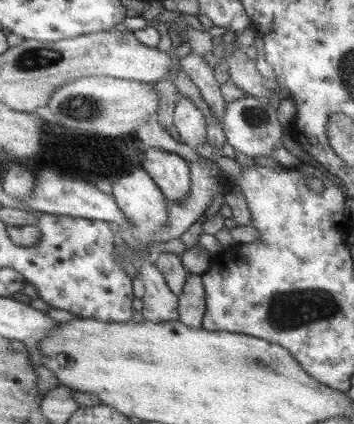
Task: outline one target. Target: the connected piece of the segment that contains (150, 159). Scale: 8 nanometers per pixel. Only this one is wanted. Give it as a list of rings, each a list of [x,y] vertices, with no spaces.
[[[145,148],[144,162],[140,165],[150,175],[150,179],[162,192],[167,202],[181,202],[190,193],[190,175],[187,160],[172,152],[164,152],[155,148]]]

